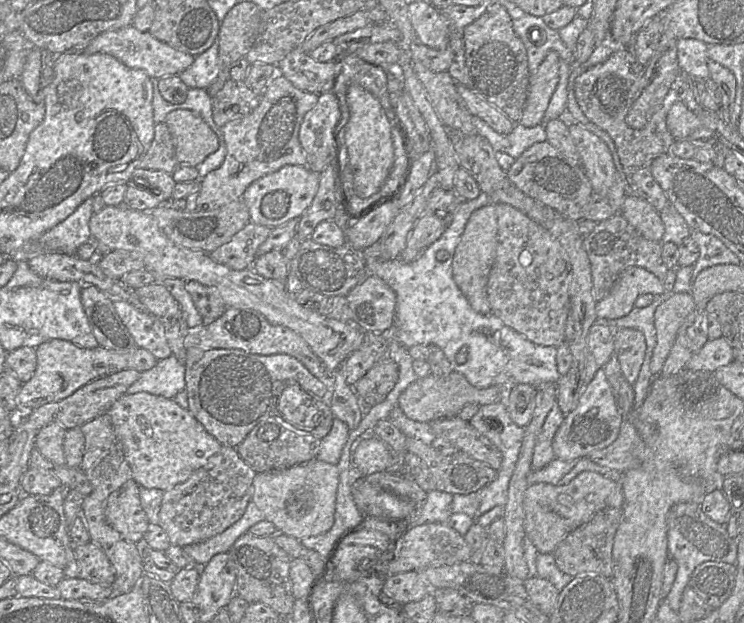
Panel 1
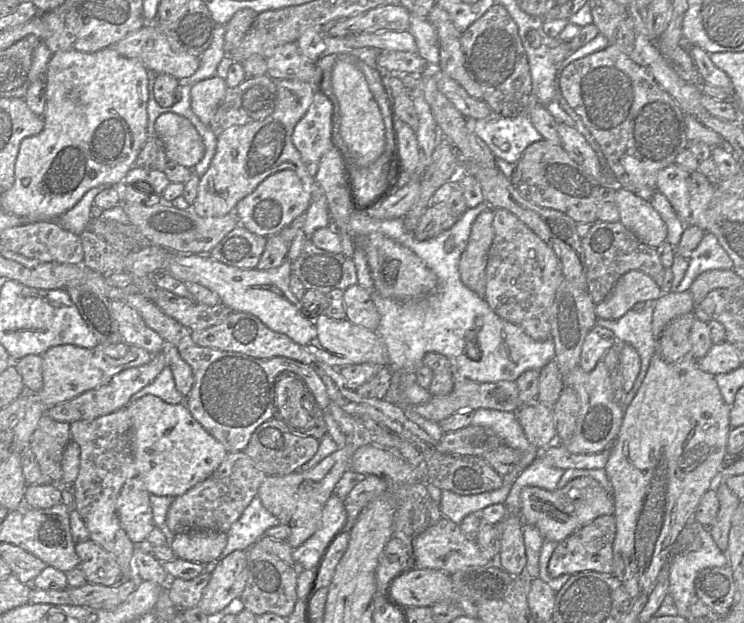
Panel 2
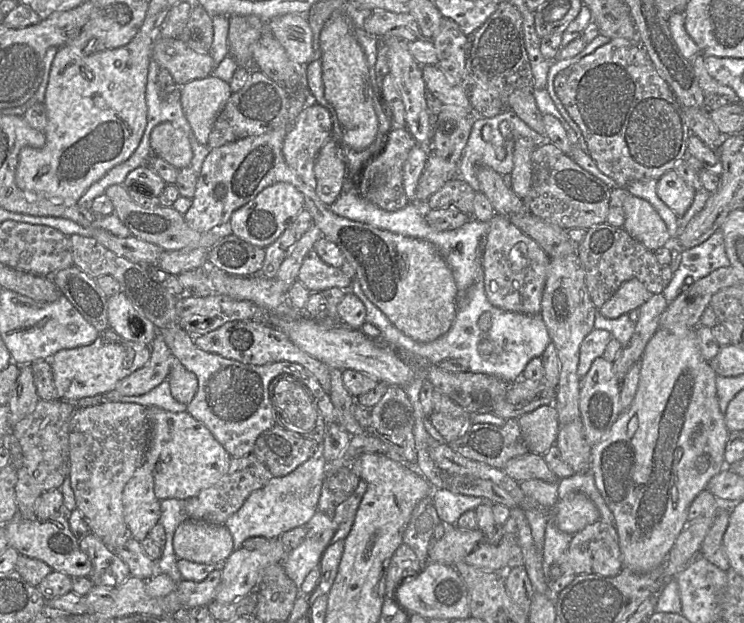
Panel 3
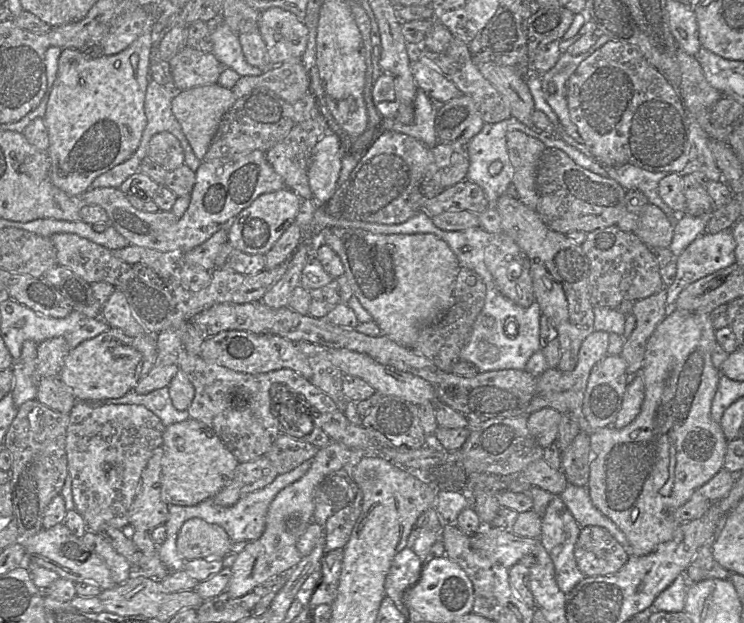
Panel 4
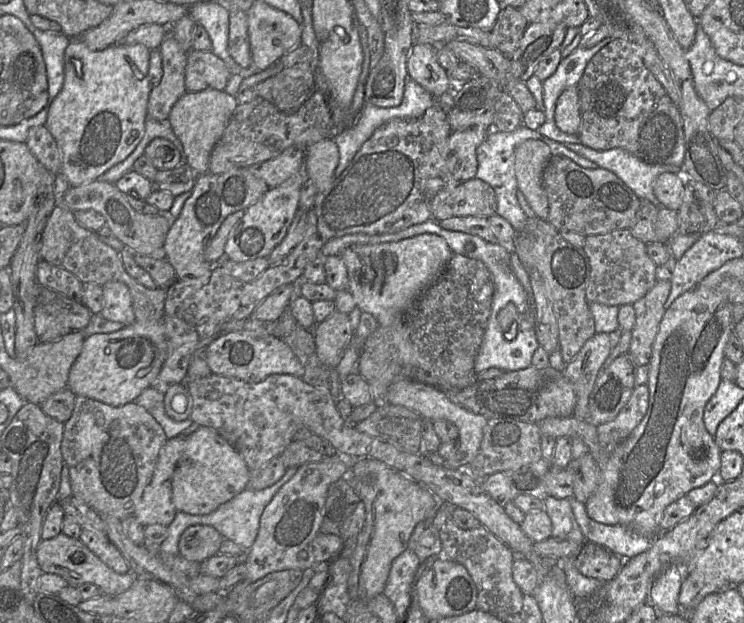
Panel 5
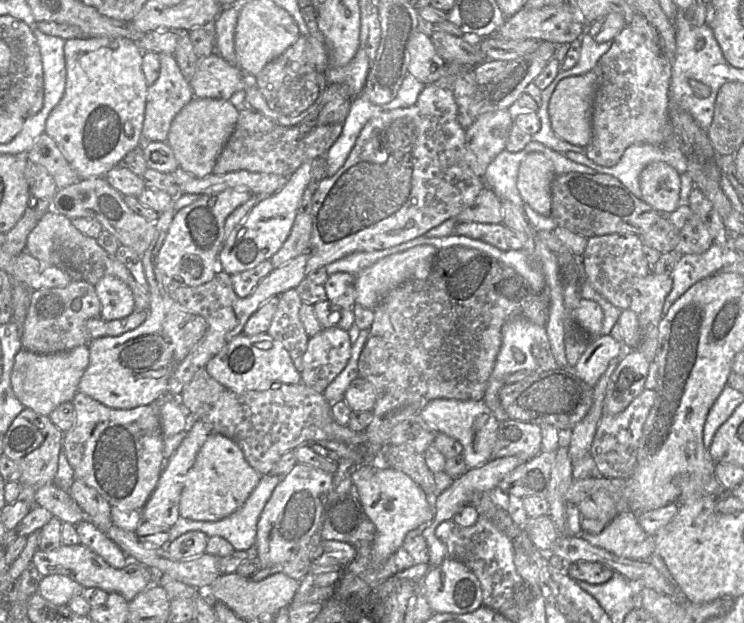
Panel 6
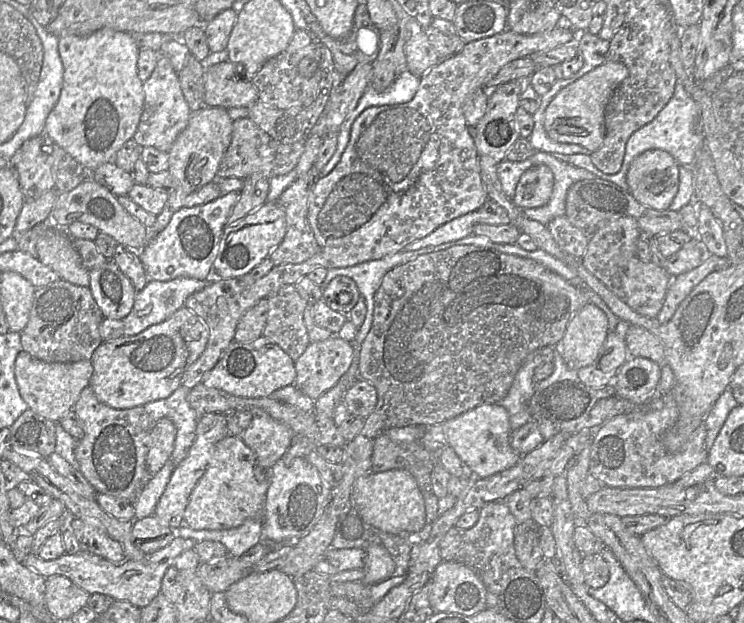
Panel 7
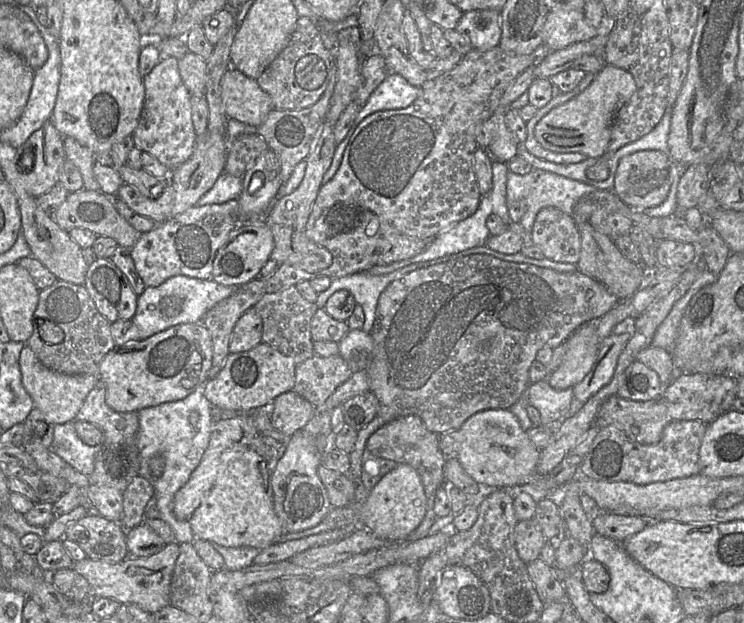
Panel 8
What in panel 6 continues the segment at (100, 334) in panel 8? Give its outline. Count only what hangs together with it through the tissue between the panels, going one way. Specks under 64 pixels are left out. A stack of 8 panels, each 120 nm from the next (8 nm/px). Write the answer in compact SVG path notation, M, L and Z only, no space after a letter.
M72 280L66 287L33 290L30 306L22 325L22 348L38 354L54 354L87 345L92 340L86 323L100 316L101 303L94 285Z

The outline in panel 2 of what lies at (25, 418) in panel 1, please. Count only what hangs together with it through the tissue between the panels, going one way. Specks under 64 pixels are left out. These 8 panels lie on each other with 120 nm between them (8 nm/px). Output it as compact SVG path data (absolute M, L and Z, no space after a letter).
M165 344L163 351L152 355L149 363L142 366L129 368L114 375L107 383L88 390L75 398L59 403L47 409L47 414L58 422L72 423L79 420L92 420L97 417L110 414L126 407L130 403L132 395L150 384L167 365Z

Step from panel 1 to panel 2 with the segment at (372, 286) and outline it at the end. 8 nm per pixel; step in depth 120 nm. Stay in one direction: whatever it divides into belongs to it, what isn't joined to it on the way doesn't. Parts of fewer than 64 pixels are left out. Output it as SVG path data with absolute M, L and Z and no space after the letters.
M358 284L348 287L343 292L346 319L353 324L376 331L380 315L370 293Z

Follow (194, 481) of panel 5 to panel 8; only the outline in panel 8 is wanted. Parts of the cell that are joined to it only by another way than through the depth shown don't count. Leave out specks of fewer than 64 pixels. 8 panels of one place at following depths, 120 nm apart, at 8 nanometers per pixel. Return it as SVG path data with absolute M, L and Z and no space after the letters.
M248 449L236 454L218 474L209 493L187 520L196 539L225 547L249 546L262 550L285 533L274 509L271 475L275 463L269 463Z

